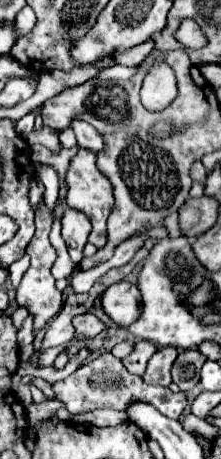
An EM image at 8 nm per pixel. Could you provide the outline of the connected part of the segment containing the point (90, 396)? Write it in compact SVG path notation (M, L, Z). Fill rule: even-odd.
M103 353L101 357L83 363L67 379L53 383L53 391L55 391L53 399L61 401L71 415L89 413L95 409L121 409L121 411L125 411L133 401L149 401L149 405L153 405L163 415L167 415L171 419L179 419L185 411L185 405L187 405L185 393L181 393L181 391L173 393L169 387L145 385L145 381L141 377L131 375L123 367L121 359L117 359L111 353Z

